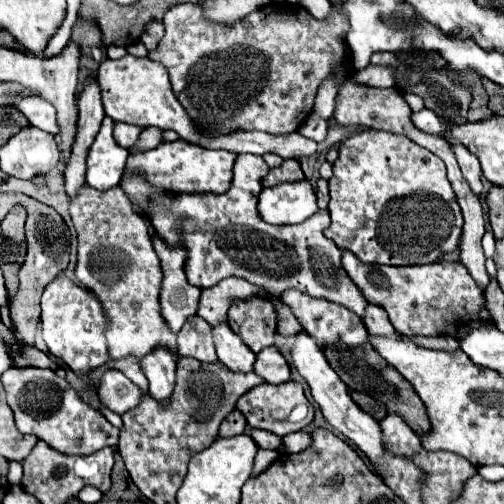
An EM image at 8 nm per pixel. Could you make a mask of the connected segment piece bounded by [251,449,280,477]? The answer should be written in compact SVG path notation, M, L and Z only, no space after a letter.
M259 449L254 460L254 467L251 473L251 477L256 477L264 472L273 461L275 461L280 453L275 450Z

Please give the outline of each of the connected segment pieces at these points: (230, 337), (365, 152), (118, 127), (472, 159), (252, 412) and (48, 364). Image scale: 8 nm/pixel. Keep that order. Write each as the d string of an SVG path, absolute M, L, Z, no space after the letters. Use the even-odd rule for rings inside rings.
M221 322L211 328L211 336L217 348L219 362L223 362L233 372L249 372L253 370L255 354L243 344L241 338L229 328L227 322Z
M369 128L341 142L339 158L333 164L333 176L329 178L329 196L331 226L325 230L325 236L339 248L351 250L361 262L391 266L431 264L459 244L463 216L447 178L447 168L441 158L419 144L413 144L407 136Z
M115 122L113 132L115 132L115 140L117 140L117 144L121 144L123 148L131 148L131 146L137 142L137 138L141 136L143 128L141 128L141 126L133 126L133 124Z
M455 142L451 144L453 154L457 156L457 162L461 166L463 176L469 180L469 186L473 188L473 192L479 192L479 196L483 196L483 184L481 184L481 164L479 158L475 154L471 154L463 144Z
M289 380L289 382L285 382L285 384L279 384L279 386L273 386L273 384L267 384L267 382L265 382L265 384L261 384L261 386L245 392L245 394L239 398L239 402L237 402L237 410L243 412L243 416L247 418L247 424L249 424L251 428L261 428L261 430L273 432L273 434L277 434L277 436L287 436L287 434L291 434L291 432L305 430L305 428L313 422L313 416L315 416L313 406L309 404L309 400L307 400L305 394L303 394L303 386L301 386L299 382L293 382L293 380ZM299 404L307 404L307 406L309 406L309 414L307 414L305 420L293 424L293 422L289 422L289 414L291 414L291 410L293 410L295 406L299 406Z
M25 346L23 350L25 350L25 358L27 358L33 366L37 366L37 368L51 368L51 370L57 370L57 368L59 368L59 366L57 366L45 352L41 352L39 348L35 348L35 346Z

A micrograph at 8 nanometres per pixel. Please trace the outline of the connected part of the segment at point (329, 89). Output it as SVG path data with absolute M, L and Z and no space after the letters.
M321 84L321 92L317 94L315 112L319 112L323 120L329 120L333 116L335 96L337 96L337 88L333 88L333 84Z

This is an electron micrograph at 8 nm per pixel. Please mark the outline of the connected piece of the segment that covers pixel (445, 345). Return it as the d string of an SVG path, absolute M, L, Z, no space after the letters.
M407 336L406 338L427 349L457 350L457 348L459 348L459 344L457 344L457 339L449 336Z

